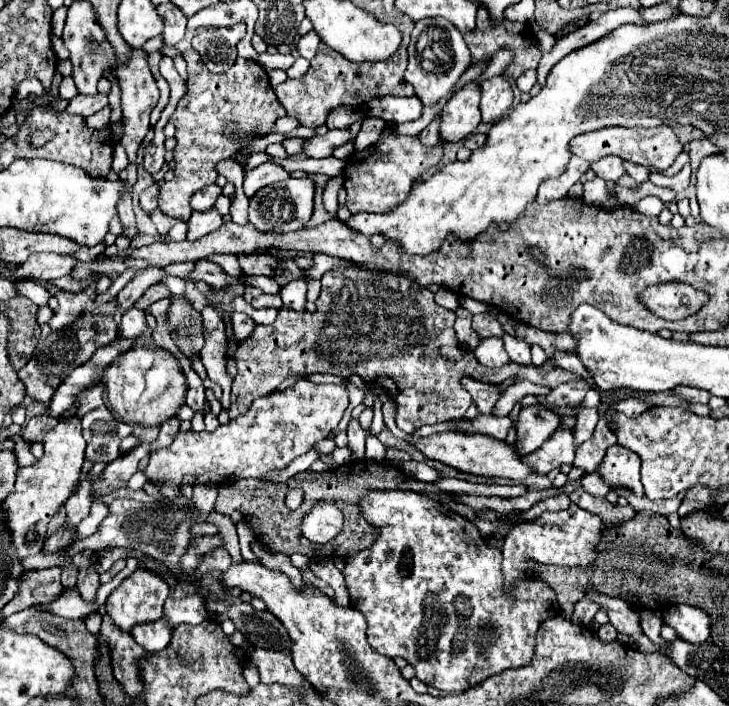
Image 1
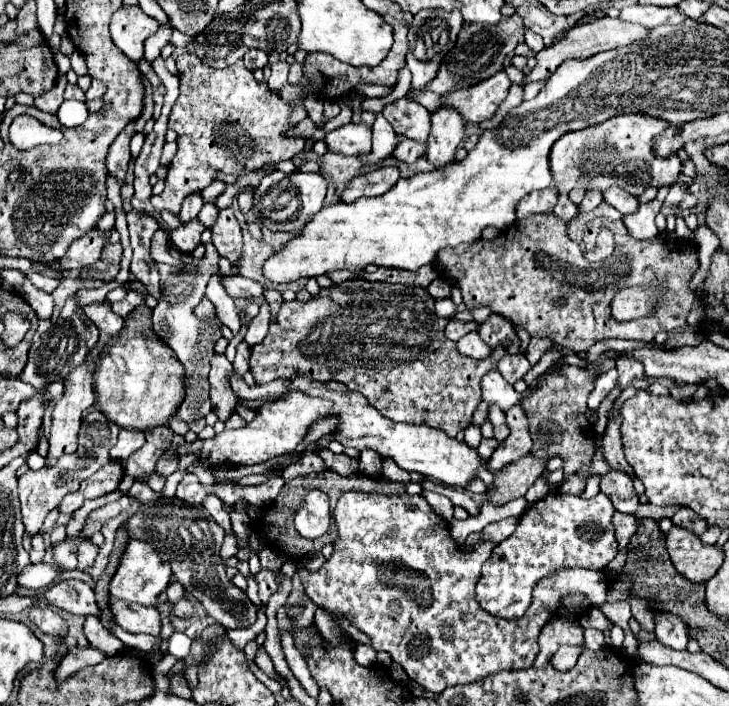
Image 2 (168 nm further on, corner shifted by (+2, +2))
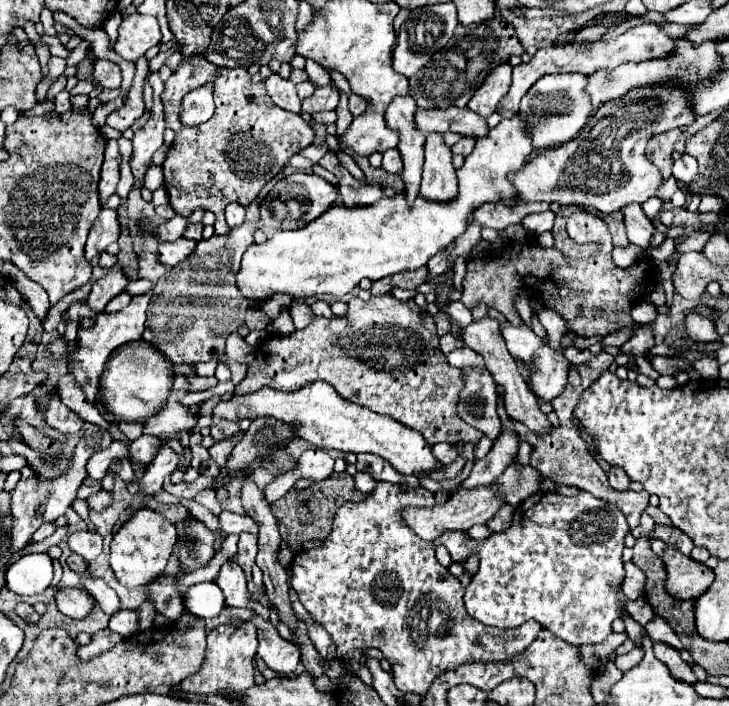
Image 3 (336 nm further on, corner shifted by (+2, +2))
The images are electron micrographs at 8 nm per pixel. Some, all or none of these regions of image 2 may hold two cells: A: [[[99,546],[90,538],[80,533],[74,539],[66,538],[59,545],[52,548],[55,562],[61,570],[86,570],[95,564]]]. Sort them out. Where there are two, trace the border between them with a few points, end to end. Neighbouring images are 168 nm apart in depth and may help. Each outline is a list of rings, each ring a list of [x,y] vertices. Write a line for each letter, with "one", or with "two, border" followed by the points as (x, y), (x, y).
A: two, border (85, 539), (77, 546), (76, 557), (78, 567)

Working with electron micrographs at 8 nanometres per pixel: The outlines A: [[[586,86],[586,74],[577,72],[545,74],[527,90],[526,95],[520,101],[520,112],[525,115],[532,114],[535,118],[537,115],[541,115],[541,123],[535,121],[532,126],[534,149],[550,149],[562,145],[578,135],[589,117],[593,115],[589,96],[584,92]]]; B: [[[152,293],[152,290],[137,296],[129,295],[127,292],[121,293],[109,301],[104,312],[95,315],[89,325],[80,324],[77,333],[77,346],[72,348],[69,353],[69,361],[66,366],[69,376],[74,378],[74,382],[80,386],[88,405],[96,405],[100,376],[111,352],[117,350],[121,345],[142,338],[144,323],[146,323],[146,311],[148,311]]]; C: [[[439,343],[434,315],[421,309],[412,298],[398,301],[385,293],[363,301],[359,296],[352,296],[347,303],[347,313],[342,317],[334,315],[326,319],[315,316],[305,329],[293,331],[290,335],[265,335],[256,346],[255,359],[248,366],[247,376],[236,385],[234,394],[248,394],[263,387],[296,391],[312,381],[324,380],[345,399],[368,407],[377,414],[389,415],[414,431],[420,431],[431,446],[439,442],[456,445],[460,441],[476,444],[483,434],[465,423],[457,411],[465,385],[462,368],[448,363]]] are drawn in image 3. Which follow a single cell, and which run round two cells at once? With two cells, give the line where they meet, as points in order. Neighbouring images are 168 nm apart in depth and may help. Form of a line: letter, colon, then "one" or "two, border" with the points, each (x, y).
A: one
B: two, border (132, 296), (123, 308), (114, 312), (103, 312)
C: one

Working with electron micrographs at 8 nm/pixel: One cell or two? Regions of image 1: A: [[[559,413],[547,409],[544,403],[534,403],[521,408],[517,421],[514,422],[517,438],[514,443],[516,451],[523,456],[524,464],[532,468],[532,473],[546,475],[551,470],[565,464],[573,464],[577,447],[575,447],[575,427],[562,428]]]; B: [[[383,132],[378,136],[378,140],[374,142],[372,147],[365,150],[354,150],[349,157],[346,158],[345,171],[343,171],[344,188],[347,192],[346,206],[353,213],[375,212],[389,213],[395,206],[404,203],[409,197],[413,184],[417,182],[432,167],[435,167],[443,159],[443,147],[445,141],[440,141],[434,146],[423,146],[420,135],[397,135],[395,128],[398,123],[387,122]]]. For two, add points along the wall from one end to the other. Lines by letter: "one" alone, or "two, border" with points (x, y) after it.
A: two, border (560, 427), (537, 448), (524, 456)
B: one

